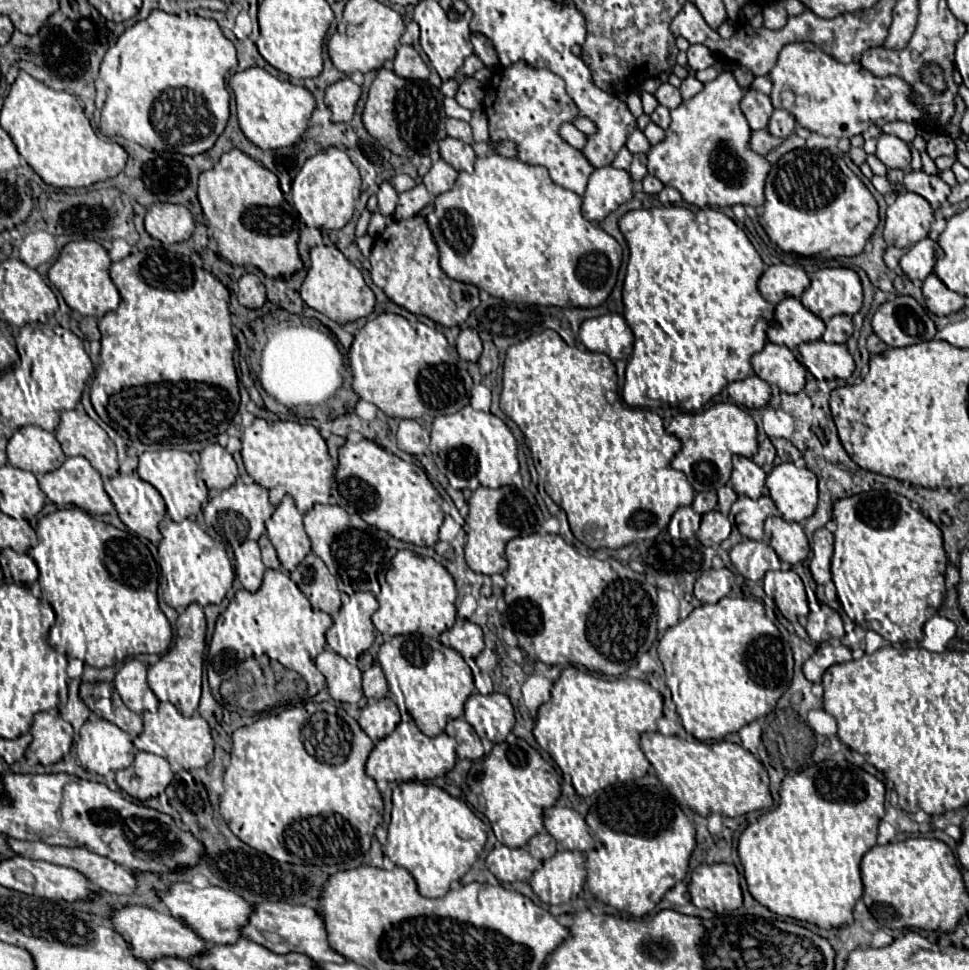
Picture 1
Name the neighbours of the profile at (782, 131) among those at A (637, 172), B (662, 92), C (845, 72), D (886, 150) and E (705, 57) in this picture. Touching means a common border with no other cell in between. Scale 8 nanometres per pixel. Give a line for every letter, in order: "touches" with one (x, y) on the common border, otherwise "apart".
A: apart
B: apart
C: touches (790, 113)
D: apart
E: apart

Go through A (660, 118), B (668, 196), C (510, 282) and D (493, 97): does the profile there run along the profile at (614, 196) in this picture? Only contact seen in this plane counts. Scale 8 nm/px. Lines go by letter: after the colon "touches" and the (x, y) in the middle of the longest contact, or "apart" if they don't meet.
A: apart
B: apart
C: touches (584, 216)
D: touches (586, 182)

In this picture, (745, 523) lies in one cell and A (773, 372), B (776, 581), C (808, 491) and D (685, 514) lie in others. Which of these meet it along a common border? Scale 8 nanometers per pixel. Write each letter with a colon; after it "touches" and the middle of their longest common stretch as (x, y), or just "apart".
A: apart
B: apart
C: touches (773, 501)
D: apart

